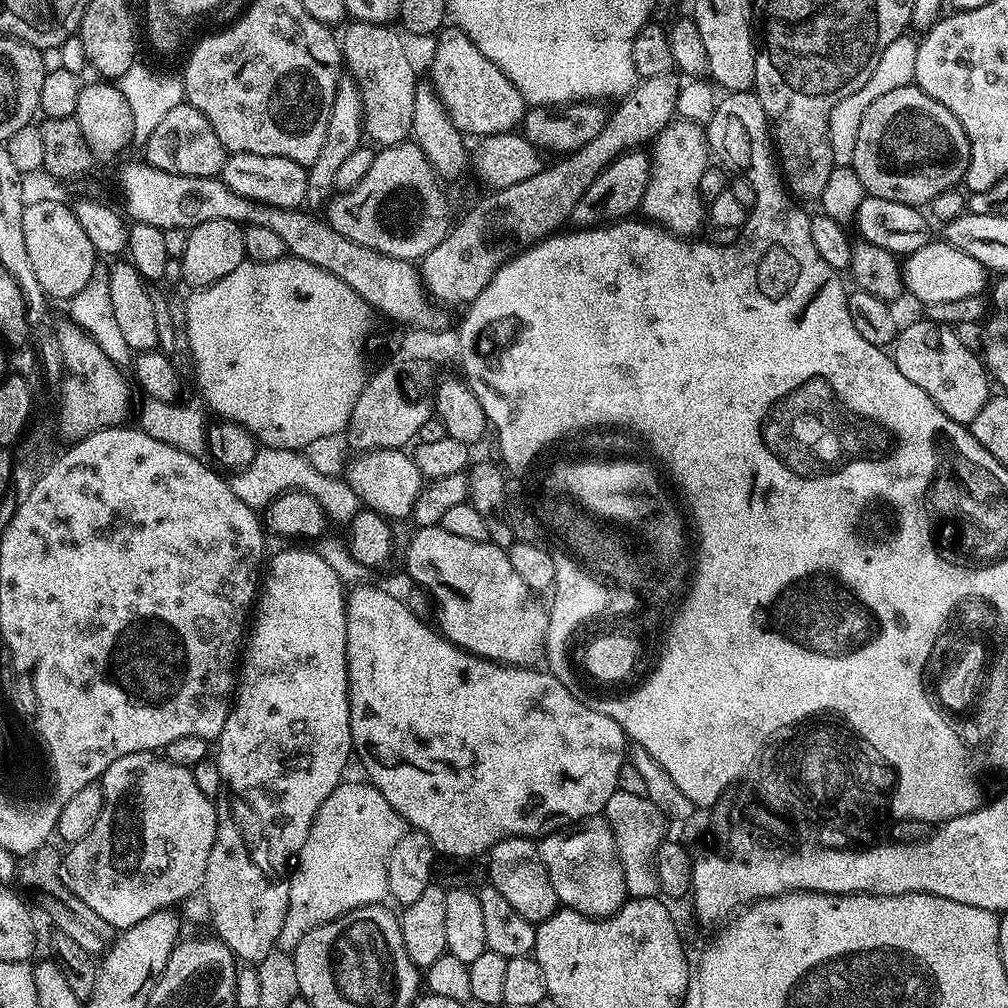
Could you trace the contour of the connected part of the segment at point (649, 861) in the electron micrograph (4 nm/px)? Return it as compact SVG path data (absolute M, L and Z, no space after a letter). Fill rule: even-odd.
M619 790L612 795L610 802L606 802L602 815L614 834L616 853L620 859L622 874L626 878L628 896L633 900L656 896L660 891L656 873L656 855L658 846L662 846L662 842L666 839L667 832L664 831L670 827L669 821L646 796L626 794Z

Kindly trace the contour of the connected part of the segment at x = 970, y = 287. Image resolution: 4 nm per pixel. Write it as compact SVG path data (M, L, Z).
M933 239L922 250L914 250L903 261L904 286L907 295L921 300L924 306L938 302L954 302L957 298L979 296L985 290L989 273L978 262L978 258L970 258L970 254L962 254L954 245L943 239Z

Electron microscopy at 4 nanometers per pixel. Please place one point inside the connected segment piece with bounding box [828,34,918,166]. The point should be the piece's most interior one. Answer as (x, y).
(895, 69)

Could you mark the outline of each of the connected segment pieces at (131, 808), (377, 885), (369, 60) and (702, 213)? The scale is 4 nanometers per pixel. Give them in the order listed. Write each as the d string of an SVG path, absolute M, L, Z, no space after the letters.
M135 752L118 758L105 770L102 783L104 786L102 814L98 814L98 822L94 822L94 830L90 830L90 834L86 834L86 838L82 838L82 842L71 845L63 853L60 876L69 890L77 895L90 910L94 910L99 918L108 922L116 930L123 930L142 922L142 918L150 918L150 914L171 909L176 906L172 904L186 899L191 892L199 893L201 891L206 874L206 862L210 858L210 850L214 846L214 838L216 837L216 806L213 797L202 794L202 790L198 790L190 768L174 766L174 762L170 762L156 752Z
M348 783L339 784L330 794L330 798L322 802L310 826L306 842L295 857L288 881L288 913L286 922L282 922L278 941L279 951L282 950L285 954L295 952L298 942L302 942L302 938L310 930L321 928L323 924L328 924L355 908L367 904L383 905L389 899L386 866L390 850L398 846L398 838L405 834L405 822L398 810L394 810L394 806L390 806L390 802L386 802L386 798L382 798L382 794L371 783Z
M358 20L343 29L344 36L342 32L342 60L362 94L364 135L376 146L403 144L412 134L414 90L418 77L404 45L405 37L394 29L386 24Z
M681 119L669 124L651 145L648 185L640 208L651 223L674 236L695 237L695 232L706 224L706 202L700 197L700 183L702 174L710 167L708 148L710 140L705 129Z

